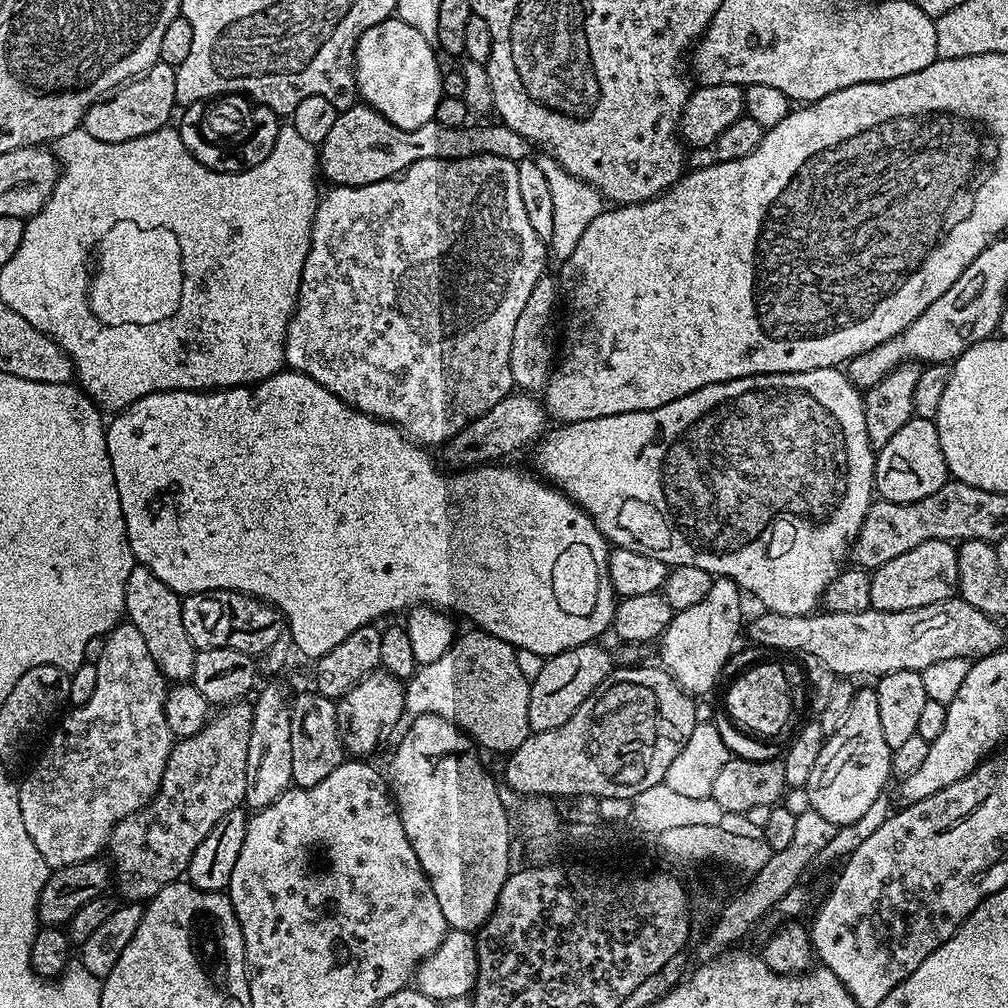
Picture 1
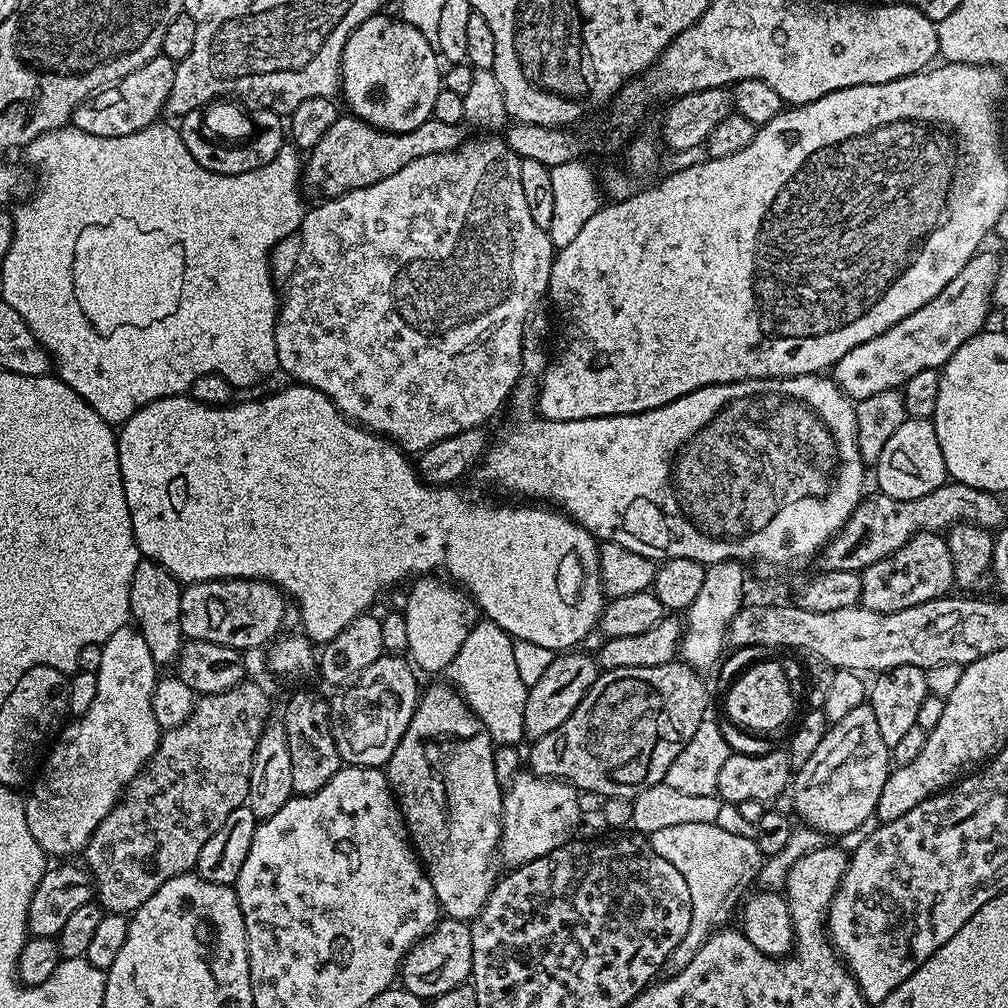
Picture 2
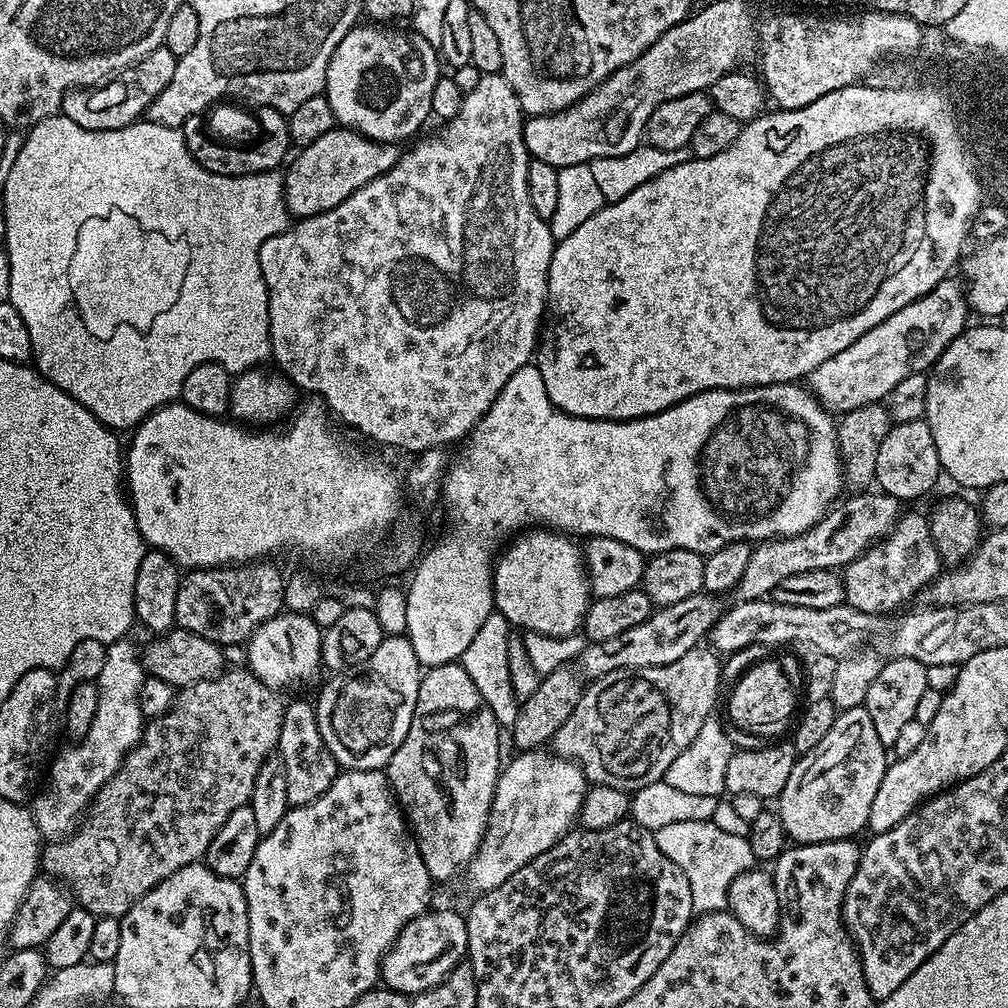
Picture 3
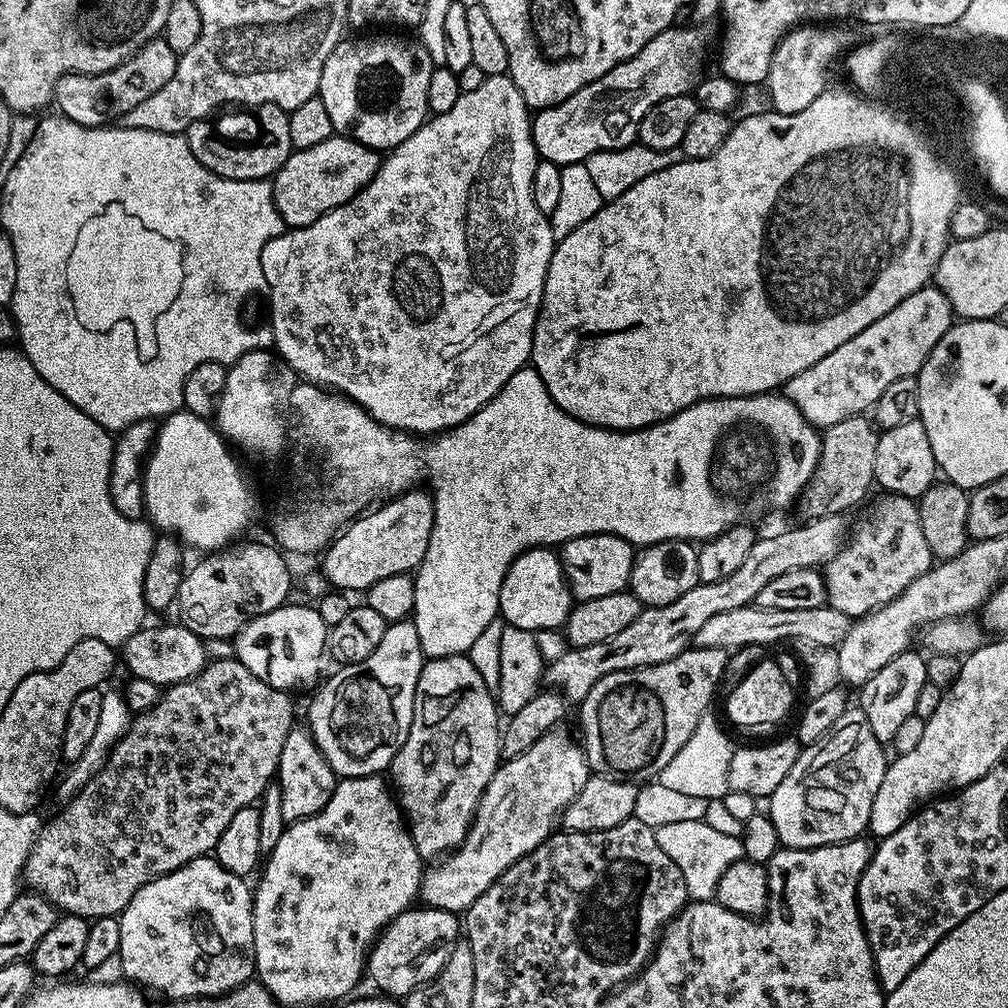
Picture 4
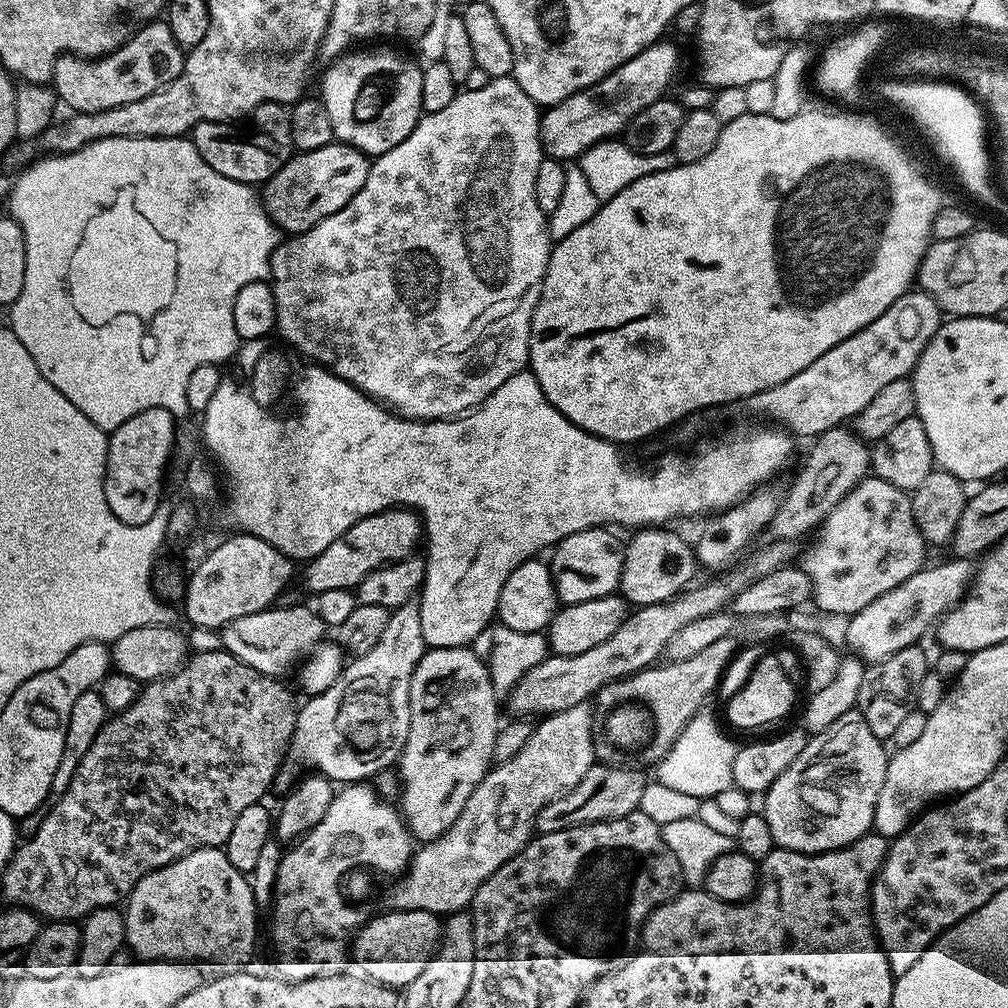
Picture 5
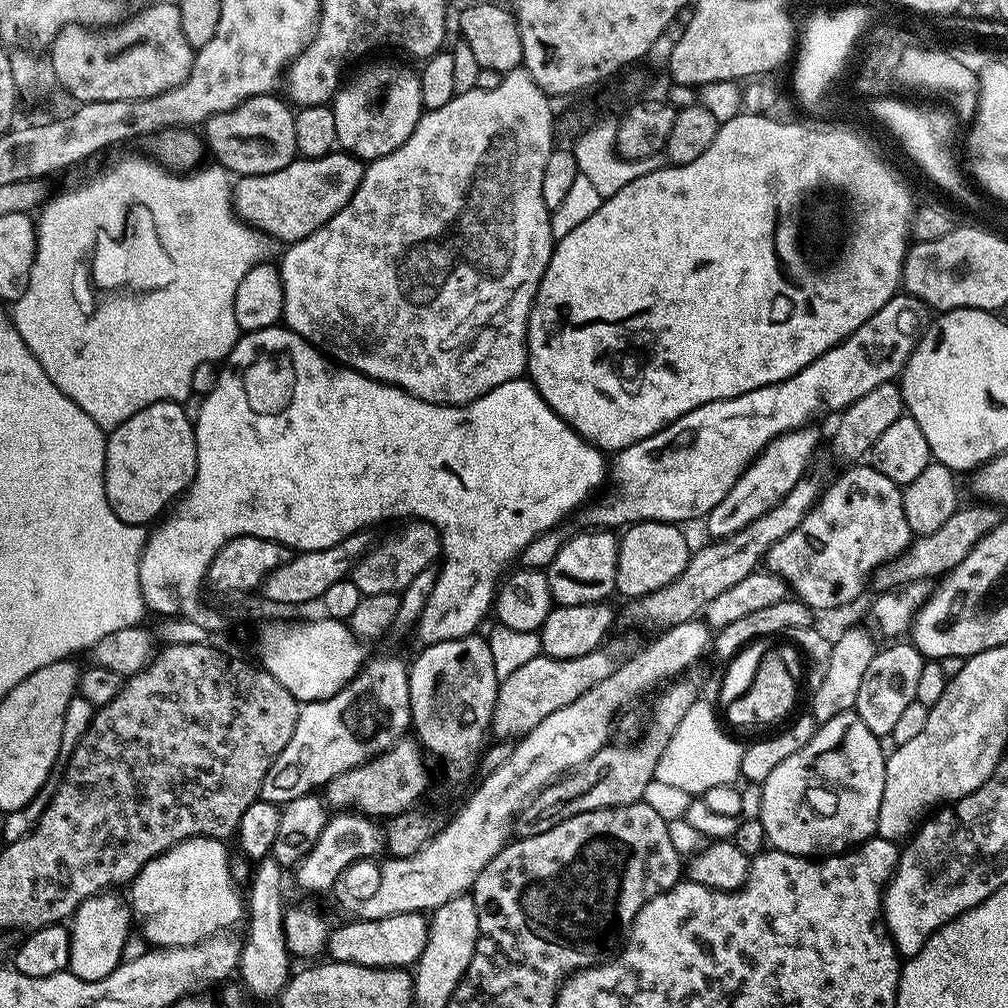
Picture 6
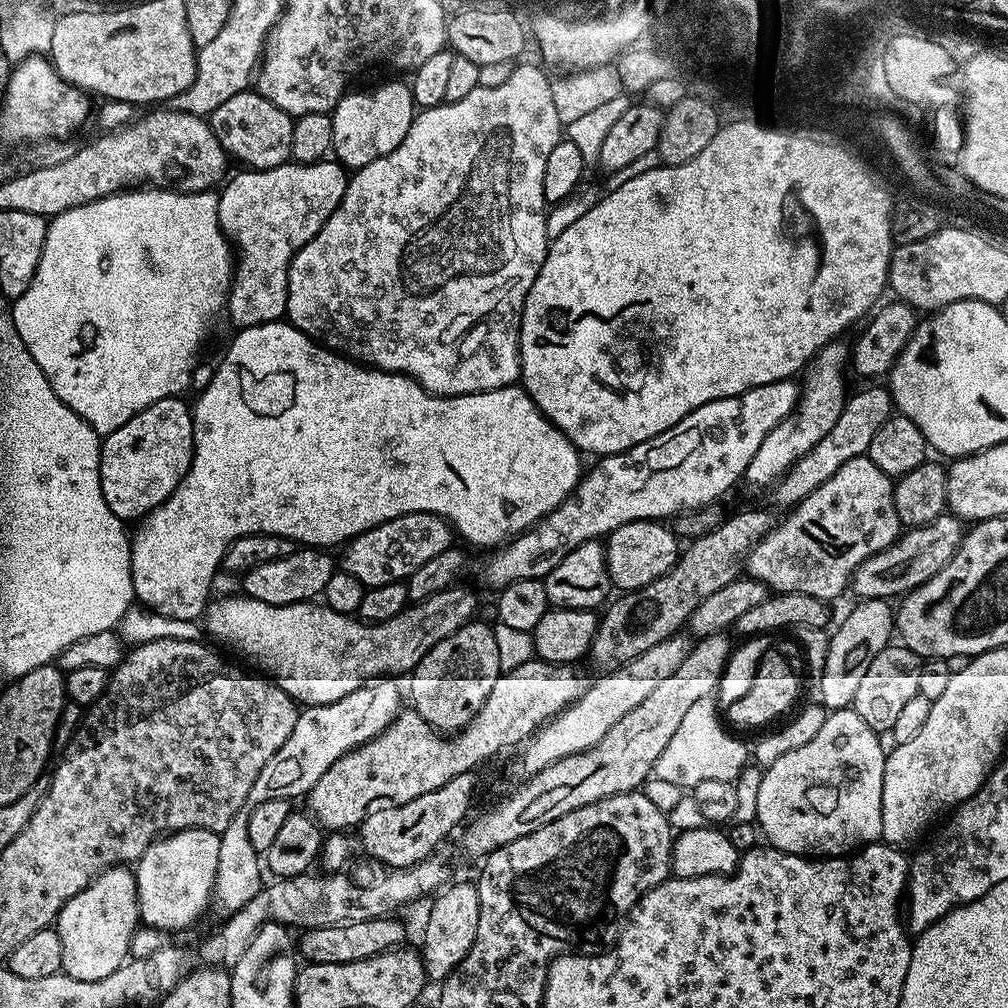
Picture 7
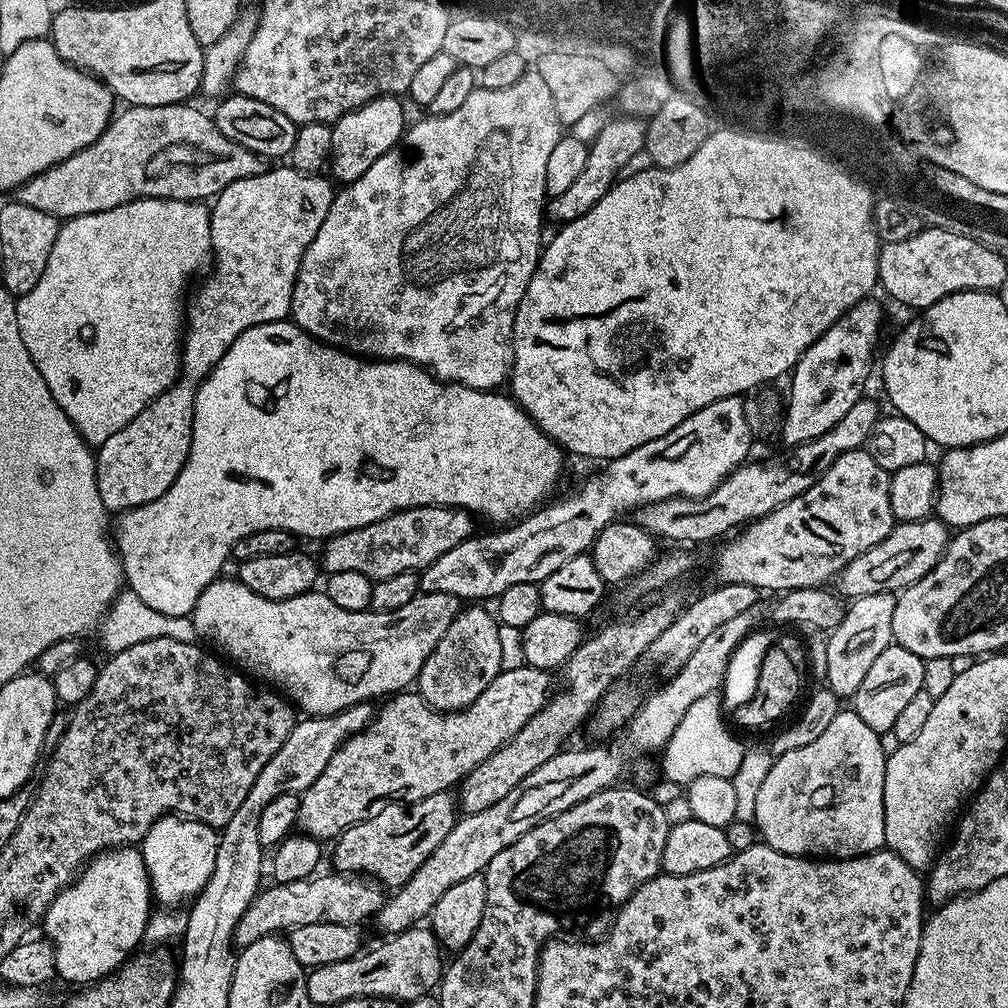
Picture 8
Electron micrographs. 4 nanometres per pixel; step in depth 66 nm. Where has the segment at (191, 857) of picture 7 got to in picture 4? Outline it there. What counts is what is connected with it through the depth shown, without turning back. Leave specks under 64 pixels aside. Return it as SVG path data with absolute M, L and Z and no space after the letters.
M212 854L194 858L183 864L178 870L155 876L153 880L146 882L146 886L142 886L142 890L138 890L138 894L134 894L134 898L130 898L130 902L118 917L120 921L118 961L120 960L120 968L124 971L123 979L144 990L153 988L154 991L161 992L168 1000L189 1000L195 996L220 996L224 992L249 983L256 970L256 959L254 958L254 922L252 921L253 889L248 883L249 881L245 877L230 874L230 870L223 868Z

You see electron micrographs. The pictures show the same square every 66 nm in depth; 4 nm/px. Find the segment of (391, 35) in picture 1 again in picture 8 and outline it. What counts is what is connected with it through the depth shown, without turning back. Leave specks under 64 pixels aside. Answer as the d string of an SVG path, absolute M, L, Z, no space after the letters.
M395 95L380 96L376 100L366 102L354 110L350 110L342 119L332 125L332 158L330 161L330 176L337 185L347 186L354 183L382 154L386 154L406 131L404 108Z

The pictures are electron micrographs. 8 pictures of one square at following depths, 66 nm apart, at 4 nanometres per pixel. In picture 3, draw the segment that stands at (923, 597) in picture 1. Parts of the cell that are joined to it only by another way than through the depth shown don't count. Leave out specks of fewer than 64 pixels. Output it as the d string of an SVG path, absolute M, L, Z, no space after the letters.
M905 511L891 534L867 548L863 556L843 569L844 599L849 606L874 617L879 617L880 612L895 613L905 607L903 604L907 600L912 600L915 596L917 599L940 575L940 555L930 534L928 521L927 515L919 516L916 512Z

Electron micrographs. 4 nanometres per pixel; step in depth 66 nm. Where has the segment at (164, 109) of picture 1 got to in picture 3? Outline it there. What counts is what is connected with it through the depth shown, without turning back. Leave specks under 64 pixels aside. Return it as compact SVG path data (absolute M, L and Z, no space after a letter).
M162 46L155 48L146 58L142 58L137 64L123 68L121 72L96 85L95 88L77 88L74 92L64 95L64 107L62 114L70 118L70 122L78 122L86 130L118 130L122 126L135 124L147 113L150 102L170 86L174 78L177 56L170 54Z

